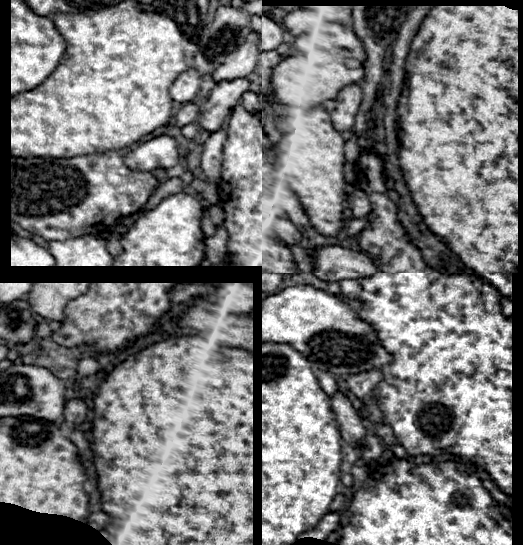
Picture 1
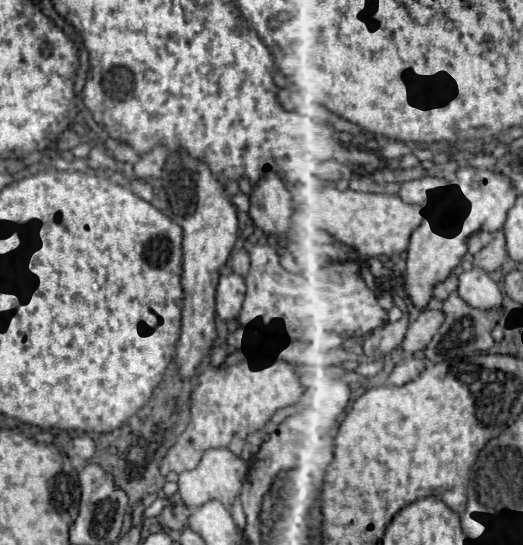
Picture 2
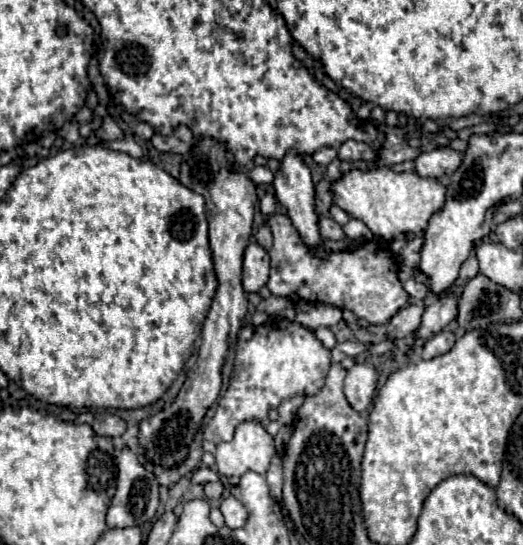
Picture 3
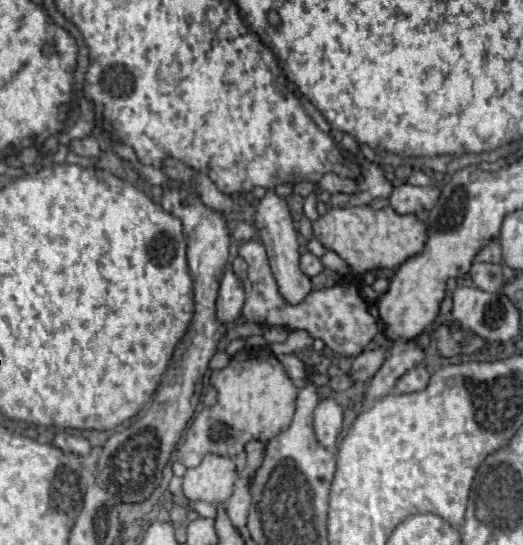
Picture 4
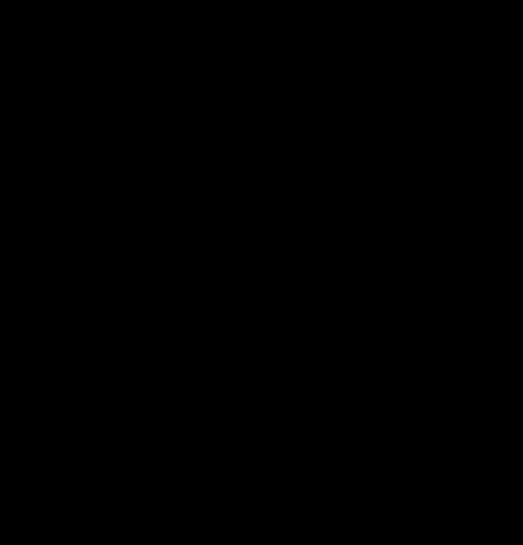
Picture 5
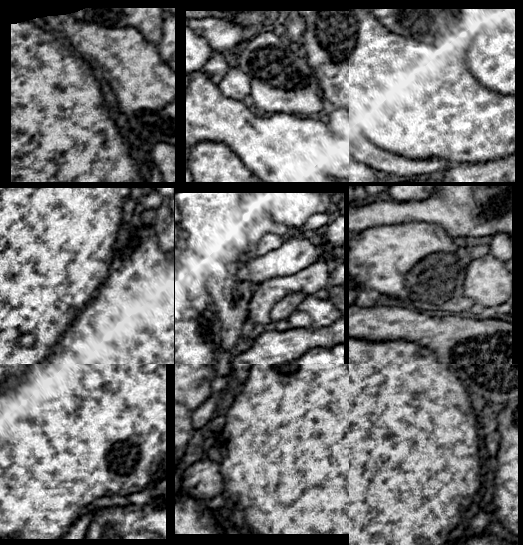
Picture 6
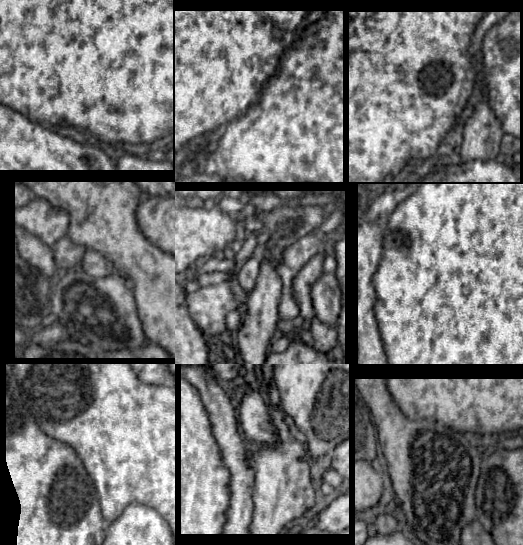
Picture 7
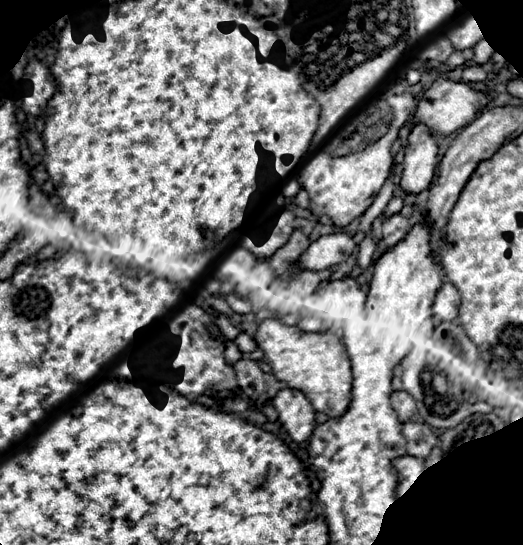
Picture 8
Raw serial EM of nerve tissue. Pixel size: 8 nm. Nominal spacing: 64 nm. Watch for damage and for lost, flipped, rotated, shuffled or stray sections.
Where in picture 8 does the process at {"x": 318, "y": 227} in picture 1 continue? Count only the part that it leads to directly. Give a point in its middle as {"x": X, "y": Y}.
{"x": 317, "y": 364}

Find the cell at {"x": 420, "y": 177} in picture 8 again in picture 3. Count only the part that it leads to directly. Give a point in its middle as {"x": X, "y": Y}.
{"x": 362, "y": 381}

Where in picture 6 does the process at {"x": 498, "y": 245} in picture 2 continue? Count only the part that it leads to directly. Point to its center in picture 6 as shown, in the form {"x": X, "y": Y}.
{"x": 236, "y": 85}

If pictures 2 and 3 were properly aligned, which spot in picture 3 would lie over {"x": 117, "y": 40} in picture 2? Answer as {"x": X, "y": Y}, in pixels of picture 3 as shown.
{"x": 130, "y": 14}

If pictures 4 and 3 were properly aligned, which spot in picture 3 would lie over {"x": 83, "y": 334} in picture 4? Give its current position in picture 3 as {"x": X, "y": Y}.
{"x": 110, "y": 316}

